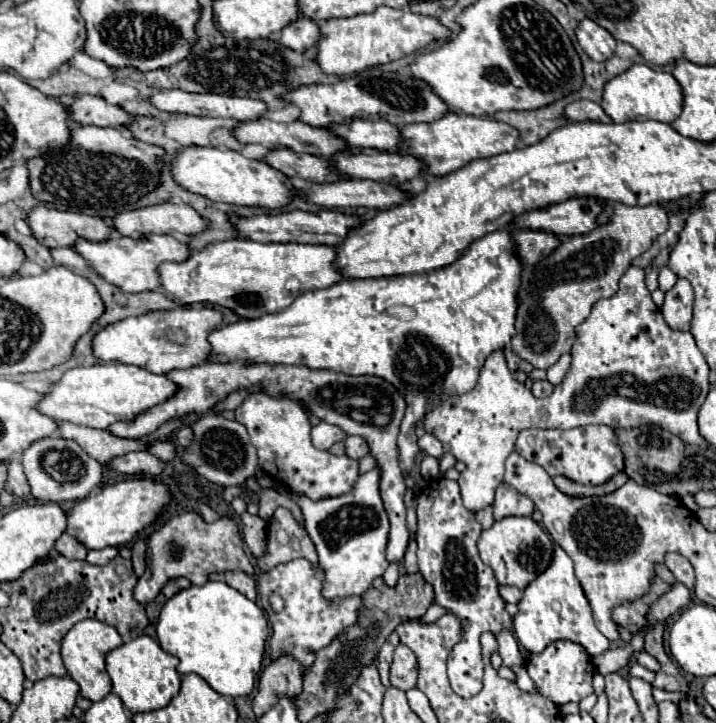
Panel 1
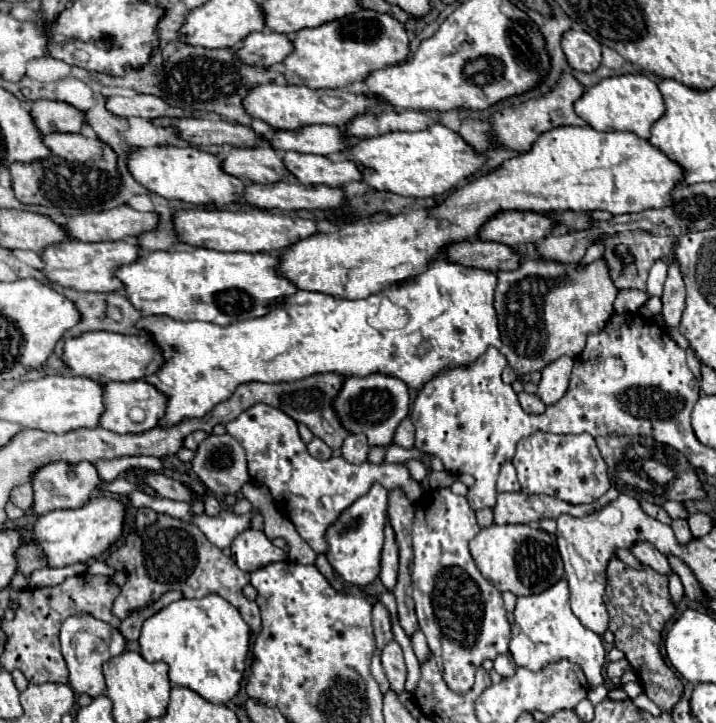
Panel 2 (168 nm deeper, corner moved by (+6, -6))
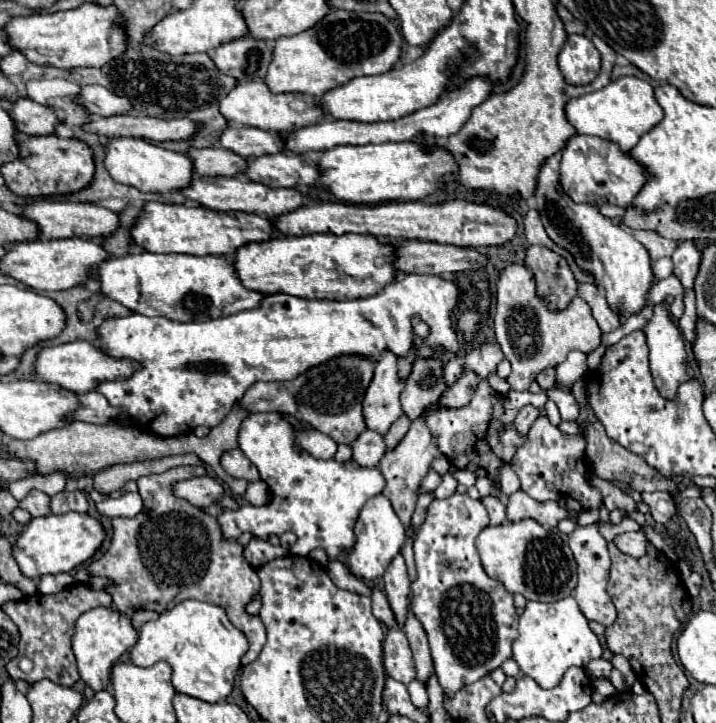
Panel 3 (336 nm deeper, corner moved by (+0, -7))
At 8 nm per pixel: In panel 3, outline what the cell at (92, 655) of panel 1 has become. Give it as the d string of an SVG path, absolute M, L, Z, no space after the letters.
M96 607L80 615L80 619L76 621L76 635L72 639L72 649L78 661L80 679L94 691L106 689L110 683L112 665L122 657L122 653L134 647L136 641L138 641L138 631L132 627L130 617L116 611L114 607Z

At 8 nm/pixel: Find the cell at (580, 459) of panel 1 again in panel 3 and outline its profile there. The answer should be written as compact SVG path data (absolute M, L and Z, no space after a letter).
M540 415L526 433L526 441L516 449L510 465L520 479L522 491L536 501L556 501L564 509L588 511L602 503L602 495L588 483L588 461L584 457L584 435L566 435L554 427L546 415Z

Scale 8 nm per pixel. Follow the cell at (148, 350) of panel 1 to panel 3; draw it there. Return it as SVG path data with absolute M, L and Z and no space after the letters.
M74 341L74 343L64 343L56 347L44 347L38 351L36 361L34 361L34 373L40 381L44 383L54 383L60 385L62 389L68 389L72 393L88 393L92 391L98 383L106 379L124 379L130 377L140 365L130 361L130 359L112 359L104 355L98 347L86 341Z

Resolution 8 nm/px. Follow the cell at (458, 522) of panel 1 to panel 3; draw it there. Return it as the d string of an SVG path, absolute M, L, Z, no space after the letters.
M454 493L448 499L434 499L428 507L426 521L414 539L414 557L418 577L412 583L412 613L422 623L430 651L434 661L434 671L438 683L448 699L460 691L460 687L490 675L496 667L500 667L506 659L512 657L512 641L518 637L518 615L514 607L514 597L504 589L504 585L486 575L482 569L478 551L476 551L476 537L478 533L488 527L488 513L482 501L470 499L466 493Z

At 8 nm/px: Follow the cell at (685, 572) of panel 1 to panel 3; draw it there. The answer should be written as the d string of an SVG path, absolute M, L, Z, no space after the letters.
M636 531L636 533L622 533L622 535L616 535L614 537L614 545L626 553L626 555L632 555L632 557L642 557L646 553L646 535L642 531Z

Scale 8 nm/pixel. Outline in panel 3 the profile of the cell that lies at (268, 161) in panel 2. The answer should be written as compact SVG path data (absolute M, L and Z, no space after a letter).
M188 147L186 155L192 159L194 165L194 173L198 175L222 175L222 177L234 177L238 173L244 171L246 167L246 159L226 151L226 149L196 149L196 147Z

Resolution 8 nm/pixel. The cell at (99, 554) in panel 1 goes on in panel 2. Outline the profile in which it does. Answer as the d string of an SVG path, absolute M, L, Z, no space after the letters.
M78 562L74 566L64 566L64 568L40 568L40 570L36 570L36 572L30 574L30 586L32 588L38 588L38 586L56 586L64 578L68 578L68 576L84 574L86 568L88 566L82 564L82 562Z

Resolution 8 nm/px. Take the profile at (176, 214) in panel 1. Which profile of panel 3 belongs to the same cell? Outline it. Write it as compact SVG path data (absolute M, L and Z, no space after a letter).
M36 199L30 205L22 205L22 217L38 225L38 235L44 239L66 239L66 237L106 237L118 227L118 215L114 211L94 207L90 203L71 201L48 201Z

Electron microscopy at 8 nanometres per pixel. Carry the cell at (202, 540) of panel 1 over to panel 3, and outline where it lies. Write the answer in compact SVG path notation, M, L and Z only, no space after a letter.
M184 465L184 467L172 467L162 475L148 475L148 477L140 477L136 481L138 485L138 493L144 501L144 509L148 513L138 513L136 517L114 517L112 523L112 539L110 539L110 547L108 551L94 563L90 563L86 567L88 577L108 577L110 583L104 587L104 591L112 597L114 605L118 611L128 613L128 611L136 611L136 609L152 609L156 613L164 613L168 609L172 609L174 605L182 603L184 599L198 599L198 601L206 601L218 607L224 607L224 611L228 611L228 619L232 619L234 627L240 627L240 631L244 631L250 647L246 651L246 655L240 659L240 665L248 665L252 663L264 643L266 643L266 627L262 625L260 617L250 617L246 615L246 605L252 601L254 595L258 595L260 589L260 579L256 575L256 571L250 567L250 563L244 559L244 545L238 539L224 539L224 533L220 531L218 519L204 513L200 507L190 505L186 499L174 497L174 483L176 481L184 481L184 479L192 479L192 477L202 477L206 475L204 467L192 467L192 465Z

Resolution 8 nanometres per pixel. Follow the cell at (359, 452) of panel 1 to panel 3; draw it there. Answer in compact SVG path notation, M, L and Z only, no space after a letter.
M366 429L366 431L360 433L358 439L354 441L352 453L354 453L354 461L360 463L362 467L378 467L380 459L382 459L384 453L386 453L384 435L380 435L378 431Z

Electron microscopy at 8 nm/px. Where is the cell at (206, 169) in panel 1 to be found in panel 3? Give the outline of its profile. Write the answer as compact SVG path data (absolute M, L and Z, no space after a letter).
M112 137L106 143L104 167L114 181L132 185L144 193L176 191L186 187L192 179L192 161L186 155L156 147L146 139L136 139L136 137Z

